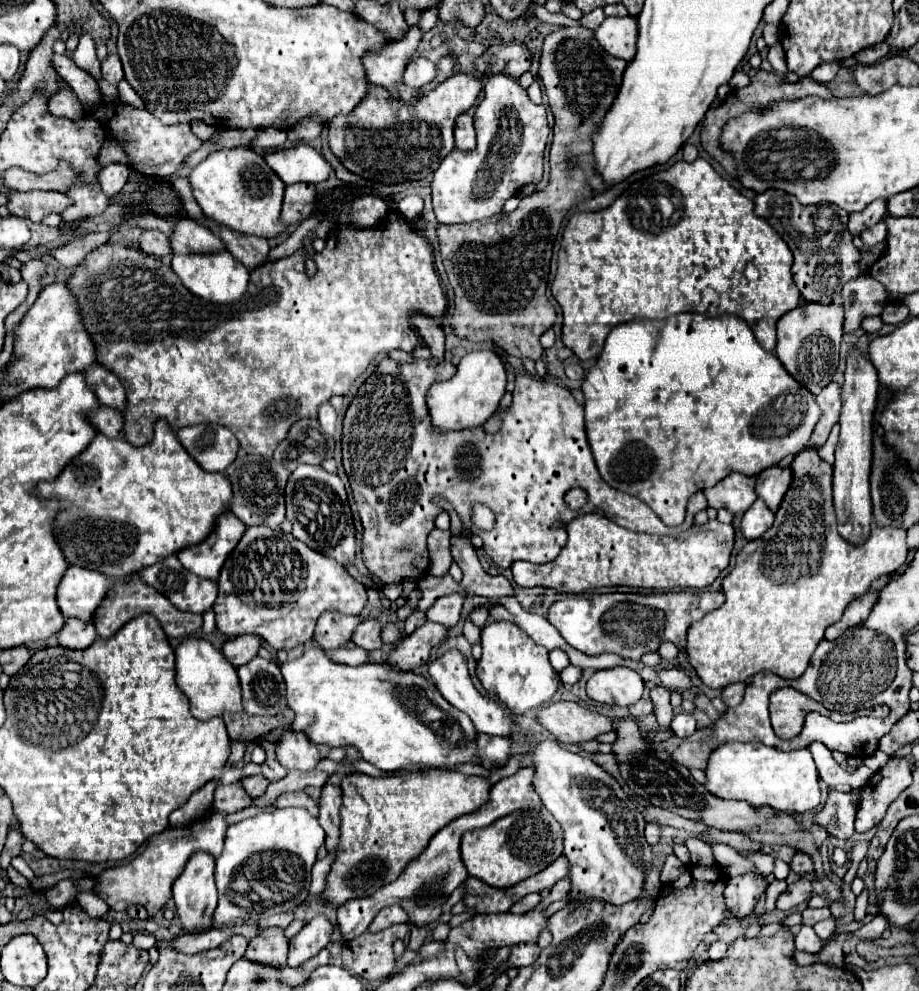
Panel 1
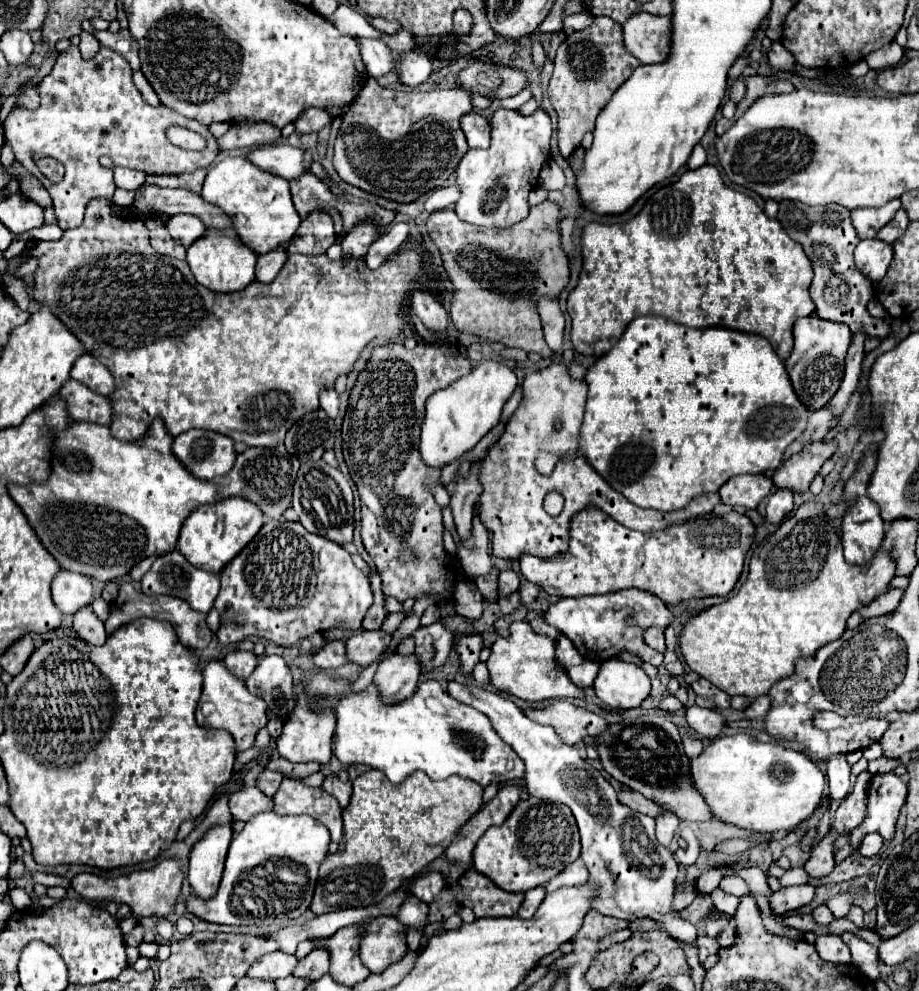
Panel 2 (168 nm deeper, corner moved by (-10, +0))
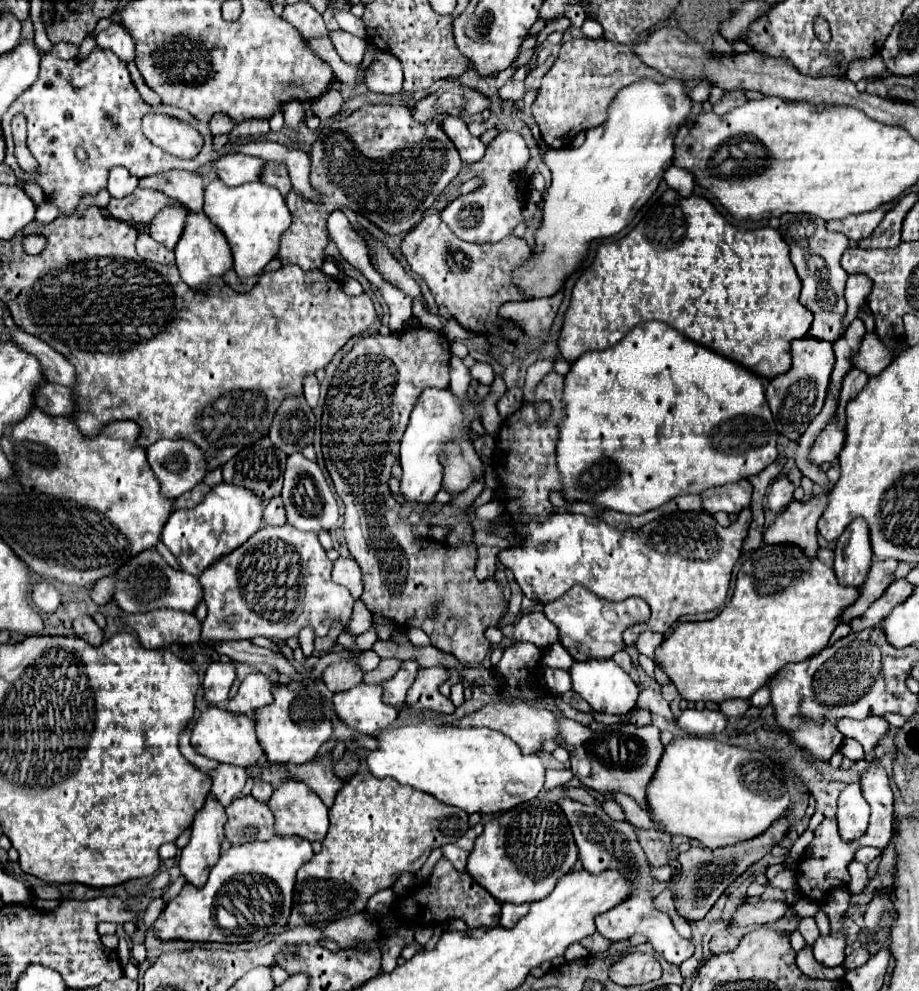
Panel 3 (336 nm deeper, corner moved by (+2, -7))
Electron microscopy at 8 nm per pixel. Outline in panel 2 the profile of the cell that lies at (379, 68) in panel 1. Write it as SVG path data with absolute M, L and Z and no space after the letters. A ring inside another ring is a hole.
M361 38L361 58L365 60L365 68L369 76L379 78L393 70L393 54L391 48L383 40Z

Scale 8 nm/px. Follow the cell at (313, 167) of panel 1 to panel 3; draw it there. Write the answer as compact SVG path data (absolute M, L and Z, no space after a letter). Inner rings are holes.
M229 153L229 155L223 155L217 161L213 161L211 169L227 187L237 187L237 185L243 185L249 181L257 181L263 165L265 165L263 159Z

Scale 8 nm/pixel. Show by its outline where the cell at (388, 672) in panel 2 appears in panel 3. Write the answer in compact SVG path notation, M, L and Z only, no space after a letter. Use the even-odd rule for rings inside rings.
M357 685L349 691L333 695L333 709L341 723L361 733L375 733L389 727L397 719L397 709L383 705L381 685Z

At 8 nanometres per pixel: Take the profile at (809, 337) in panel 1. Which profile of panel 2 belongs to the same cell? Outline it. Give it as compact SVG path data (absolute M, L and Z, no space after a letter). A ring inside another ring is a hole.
M817 314L799 318L795 322L793 326L795 344L791 356L785 360L785 368L789 372L797 396L801 396L803 404L807 404L809 410L823 408L839 390L845 372L845 354L849 348L849 336L851 330L847 324L821 320Z

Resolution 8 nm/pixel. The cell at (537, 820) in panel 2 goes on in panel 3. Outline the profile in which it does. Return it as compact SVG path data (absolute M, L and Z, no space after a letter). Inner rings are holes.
M533 799L529 803L521 803L517 807L513 807L511 811L505 811L503 815L491 819L483 833L477 837L475 847L469 855L467 861L467 871L469 875L473 875L473 879L485 887L497 901L505 903L533 903L539 899L545 899L559 877L563 877L565 873L569 873L573 869L573 865L579 859L579 851L569 827L569 821L563 813L563 809L549 801L549 799Z

